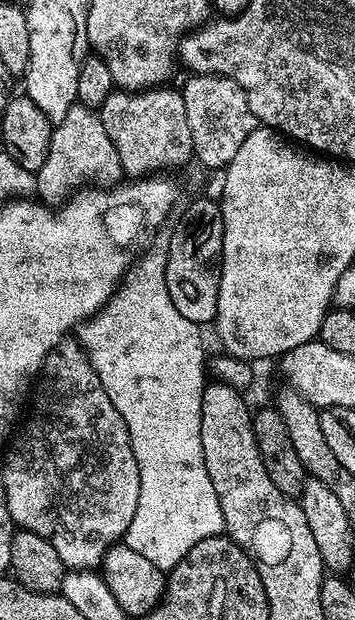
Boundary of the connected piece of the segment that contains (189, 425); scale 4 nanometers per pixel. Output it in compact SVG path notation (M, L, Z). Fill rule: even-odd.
M166 248L149 250L135 266L133 265L124 272L109 300L78 326L77 339L86 350L87 357L93 363L97 375L101 379L101 387L105 387L105 395L109 395L109 399L115 404L117 411L121 411L121 419L125 419L125 427L129 431L133 455L137 459L137 467L139 468L141 495L137 499L137 512L133 514L133 523L129 523L122 544L133 547L133 551L137 551L137 555L141 555L144 559L149 559L149 563L153 563L153 567L170 571L173 567L177 567L177 563L181 563L181 559L185 559L185 555L189 555L189 550L192 547L197 547L197 543L201 543L201 539L217 537L224 532L221 503L217 503L217 491L213 491L213 479L209 479L209 471L205 471L205 455L201 443L201 403L203 402L203 390L205 388L204 330L197 323L185 319L185 315L181 315L181 311L177 311L173 299L169 299L169 287L165 283Z

